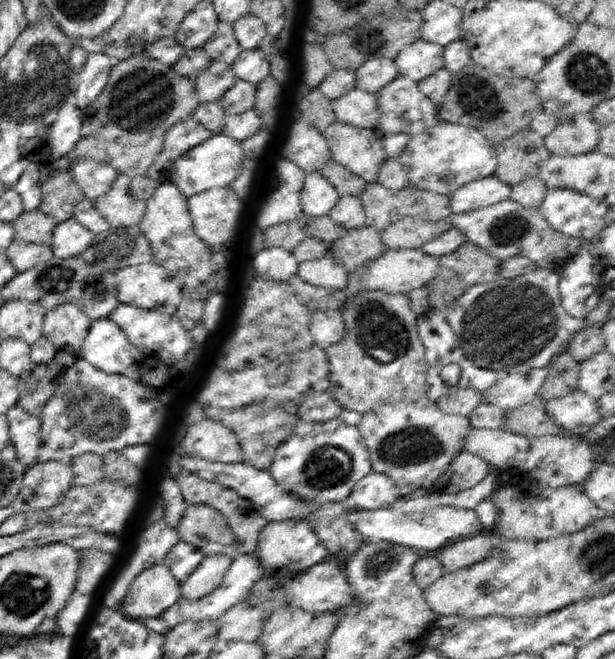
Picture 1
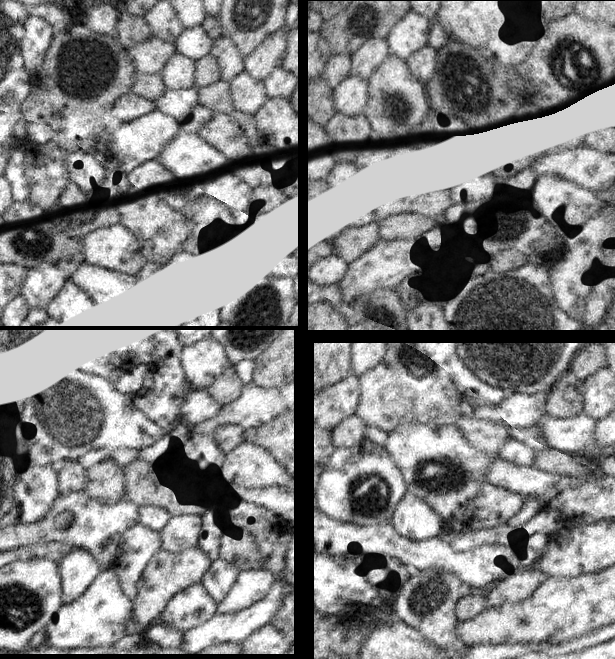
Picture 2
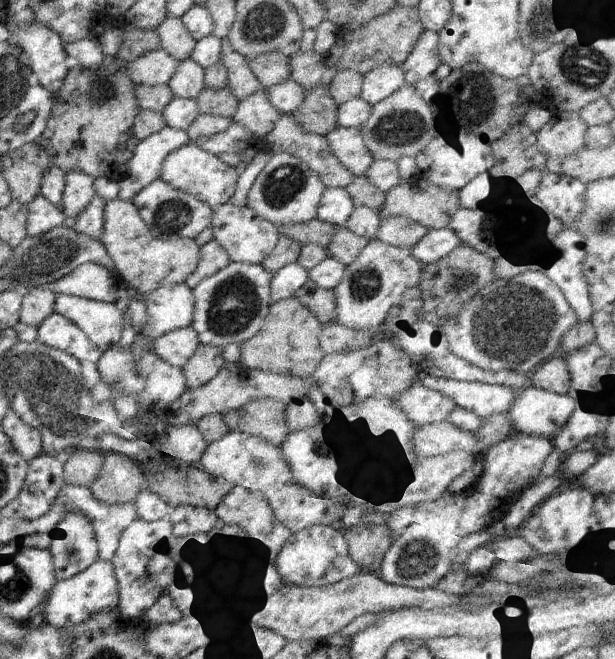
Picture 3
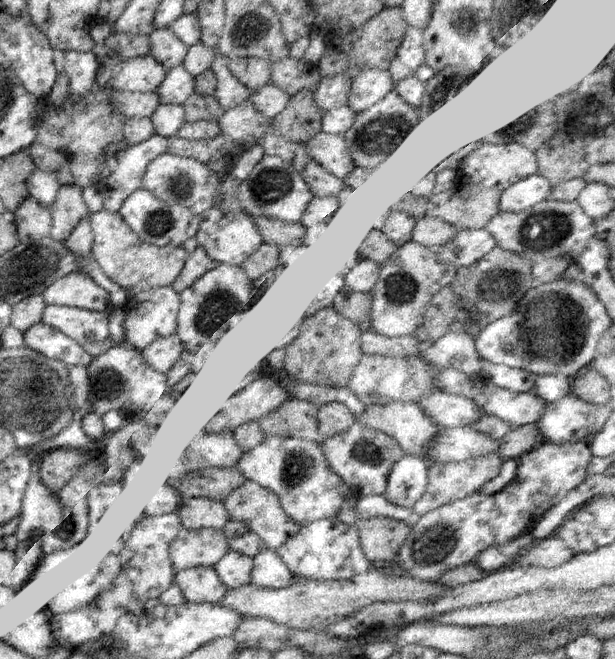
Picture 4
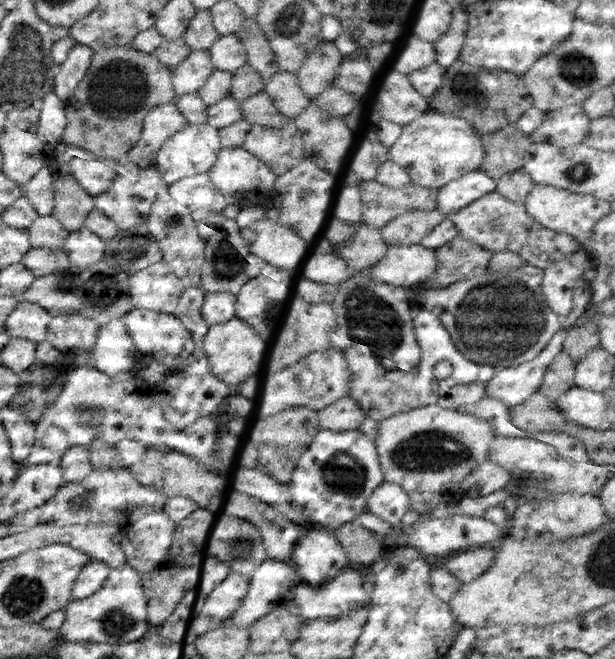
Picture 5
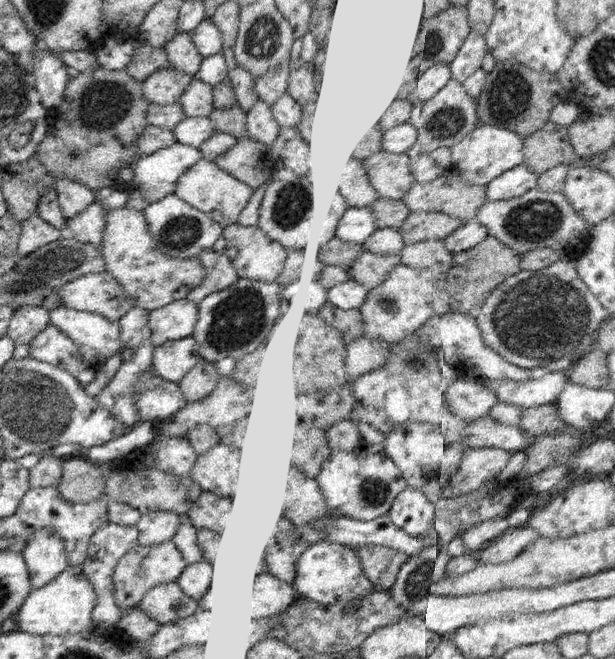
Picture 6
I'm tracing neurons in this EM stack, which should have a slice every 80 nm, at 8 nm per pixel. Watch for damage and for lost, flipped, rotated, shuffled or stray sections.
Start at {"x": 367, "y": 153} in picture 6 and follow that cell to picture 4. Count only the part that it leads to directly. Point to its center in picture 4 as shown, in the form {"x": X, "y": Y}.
{"x": 303, "y": 121}

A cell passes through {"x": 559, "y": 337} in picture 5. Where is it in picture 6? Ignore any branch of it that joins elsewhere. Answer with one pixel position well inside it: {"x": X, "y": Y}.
{"x": 523, "y": 394}

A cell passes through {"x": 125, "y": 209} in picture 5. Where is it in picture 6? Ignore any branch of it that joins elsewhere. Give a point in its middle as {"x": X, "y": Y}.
{"x": 88, "y": 228}

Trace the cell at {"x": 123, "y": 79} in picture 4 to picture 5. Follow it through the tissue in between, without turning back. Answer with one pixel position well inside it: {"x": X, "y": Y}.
{"x": 189, "y": 78}

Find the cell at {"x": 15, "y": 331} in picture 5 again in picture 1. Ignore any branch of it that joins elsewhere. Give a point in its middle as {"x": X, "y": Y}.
{"x": 24, "y": 321}

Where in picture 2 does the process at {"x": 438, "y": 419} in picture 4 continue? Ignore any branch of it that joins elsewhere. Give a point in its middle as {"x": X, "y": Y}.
{"x": 486, "y": 437}

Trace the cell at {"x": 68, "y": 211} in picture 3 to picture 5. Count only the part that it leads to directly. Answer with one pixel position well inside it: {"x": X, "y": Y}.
{"x": 95, "y": 176}

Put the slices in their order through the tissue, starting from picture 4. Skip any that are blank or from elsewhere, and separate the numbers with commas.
4, 3, 6, 2, 1, 5

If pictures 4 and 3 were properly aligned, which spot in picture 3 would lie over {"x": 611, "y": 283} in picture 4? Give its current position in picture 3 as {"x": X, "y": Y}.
{"x": 575, "y": 280}

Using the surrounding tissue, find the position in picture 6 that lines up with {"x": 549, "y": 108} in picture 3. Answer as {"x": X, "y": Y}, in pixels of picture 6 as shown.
{"x": 580, "y": 102}

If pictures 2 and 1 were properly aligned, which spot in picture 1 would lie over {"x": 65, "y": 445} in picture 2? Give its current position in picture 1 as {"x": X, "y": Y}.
{"x": 85, "y": 442}

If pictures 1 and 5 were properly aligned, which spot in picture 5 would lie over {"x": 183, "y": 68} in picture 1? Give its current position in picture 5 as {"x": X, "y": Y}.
{"x": 157, "y": 57}

